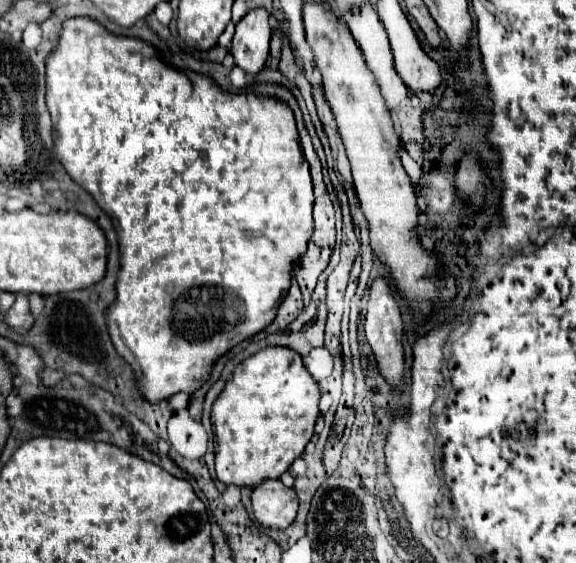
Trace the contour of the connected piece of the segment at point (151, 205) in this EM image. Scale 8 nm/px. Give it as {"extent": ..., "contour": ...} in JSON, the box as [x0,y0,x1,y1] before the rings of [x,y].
{"extent":[46,18,314,402],"contour":[[[70,18],[62,24],[58,46],[46,58],[46,104],[54,122],[54,150],[58,160],[66,166],[66,172],[74,178],[74,182],[92,194],[94,202],[98,202],[102,212],[110,214],[116,224],[120,270],[116,282],[116,300],[106,314],[108,334],[114,348],[134,370],[134,382],[148,402],[162,402],[178,392],[192,394],[206,382],[212,364],[222,354],[226,354],[238,342],[258,334],[274,320],[274,314],[286,296],[286,290],[290,288],[290,266],[306,252],[306,244],[312,234],[314,192],[310,167],[300,148],[292,110],[288,104],[274,98],[222,92],[208,76],[166,66],[158,58],[154,46],[148,42],[110,34],[104,26],[90,18]]]}

